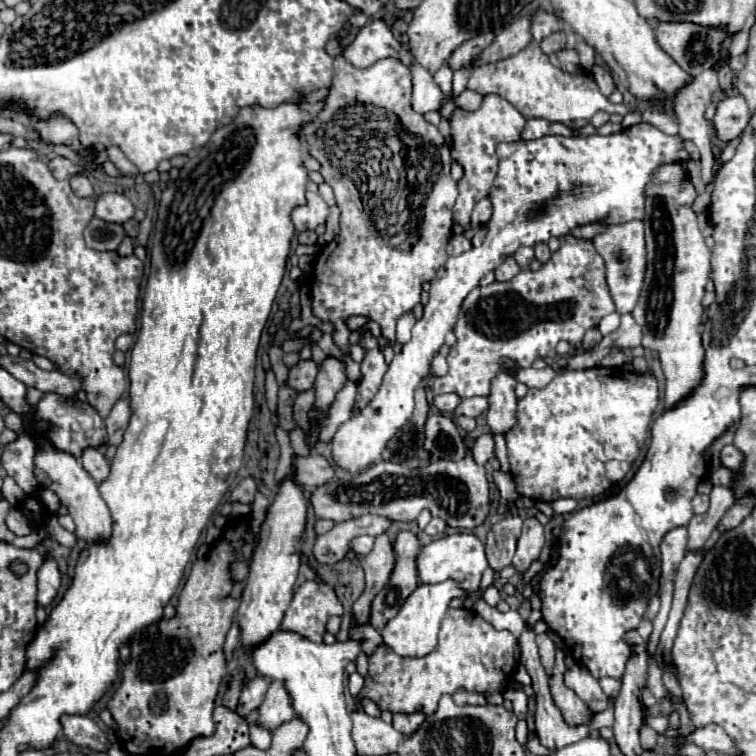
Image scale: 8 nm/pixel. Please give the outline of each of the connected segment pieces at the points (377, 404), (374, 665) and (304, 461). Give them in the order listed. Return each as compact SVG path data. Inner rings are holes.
M640 122L630 128L624 128L618 134L610 136L544 136L538 140L518 140L518 142L502 142L496 148L500 166L498 176L494 180L494 186L490 190L490 202L494 206L494 214L488 222L488 236L484 238L484 244L480 248L472 248L470 252L464 252L460 256L450 256L446 264L438 270L436 278L430 282L430 300L424 306L424 316L414 324L412 328L412 340L404 344L402 352L394 356L382 386L378 394L356 412L348 422L344 422L338 432L332 438L332 458L338 466L358 472L368 468L370 464L376 464L382 460L382 450L386 448L388 440L396 434L400 426L408 422L414 410L414 390L420 384L420 380L430 372L430 360L444 344L444 336L454 328L454 322L458 318L458 310L462 300L468 296L472 288L478 286L480 278L486 276L490 270L502 264L506 256L512 256L514 250L520 246L536 246L536 244L548 244L552 236L560 238L570 234L578 224L626 224L630 220L642 220L644 218L644 190L646 184L654 178L654 172L664 164L684 164L686 160L692 160L692 156L684 148L684 138L680 134L668 136L654 128L652 124Z
M450 608L442 620L438 646L422 658L402 658L394 654L386 644L378 646L368 658L368 676L362 696L374 700L380 710L388 712L422 712L434 714L442 694L454 694L464 688L490 696L504 692L512 672L518 666L514 656L516 638L506 630L496 630L492 624L482 620L476 612L464 608Z
M312 452L306 458L296 456L292 460L292 464L294 464L294 478L300 486L318 488L318 486L328 484L330 480L336 478L336 472L330 466L330 462L324 456L316 454L316 452Z

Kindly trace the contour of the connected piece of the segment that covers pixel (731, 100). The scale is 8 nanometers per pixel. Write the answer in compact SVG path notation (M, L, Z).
M742 94L728 96L718 104L716 116L714 116L718 138L724 142L734 140L746 128L748 120L750 120L750 112L748 112L746 98Z

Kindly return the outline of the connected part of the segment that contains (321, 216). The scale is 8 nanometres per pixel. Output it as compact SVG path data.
M308 192L306 194L308 198L308 204L306 206L300 206L292 212L292 222L296 226L298 232L304 232L304 230L314 230L316 226L324 224L328 214L330 214L330 206L322 200L320 194L316 192Z

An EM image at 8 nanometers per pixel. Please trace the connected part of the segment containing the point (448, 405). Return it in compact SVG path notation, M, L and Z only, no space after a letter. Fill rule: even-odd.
M440 394L434 398L434 406L442 412L442 414L452 414L456 404L458 404L458 396L456 394Z

